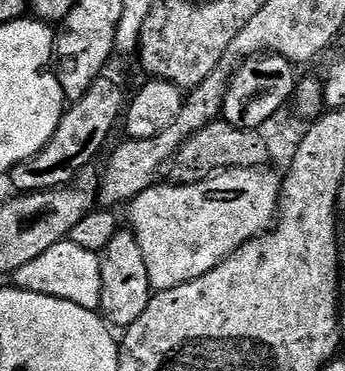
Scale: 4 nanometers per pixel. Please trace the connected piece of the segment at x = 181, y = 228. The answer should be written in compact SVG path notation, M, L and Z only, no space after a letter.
M256 166L223 170L212 178L186 186L158 184L147 188L128 203L128 225L137 238L139 248L143 248L143 264L147 264L147 276L154 291L179 288L179 284L187 284L211 272L241 246L266 233L274 225L281 205L283 182L279 174L277 178L276 172L269 169Z

